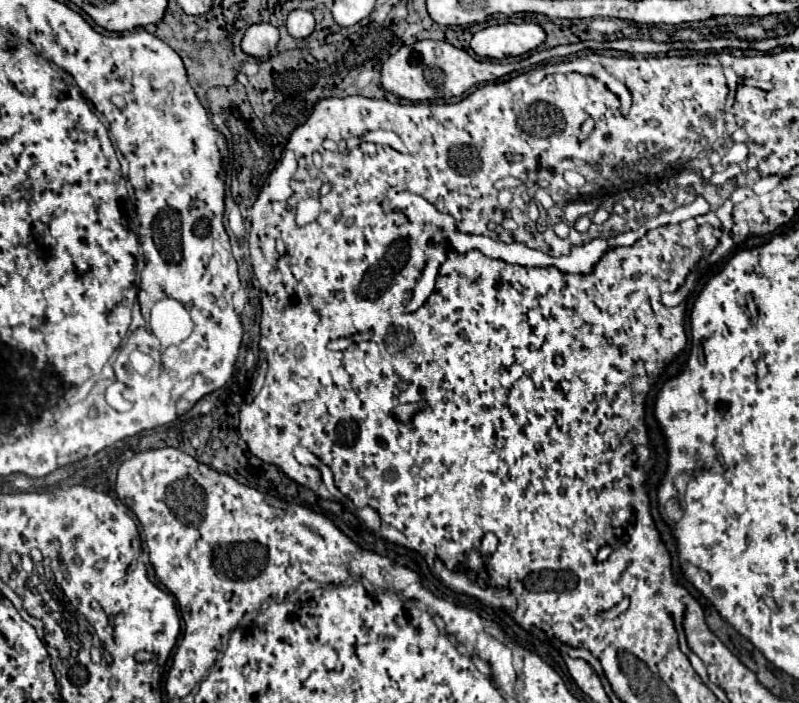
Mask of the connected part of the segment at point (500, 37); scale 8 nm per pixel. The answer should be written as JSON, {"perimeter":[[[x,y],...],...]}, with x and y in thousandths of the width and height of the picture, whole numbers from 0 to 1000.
{"perimeter":[[[652,31],[652,34],[622,34],[597,46],[589,57],[589,68],[602,83],[630,85],[637,80],[652,80],[682,60],[685,48],[675,34]]]}

